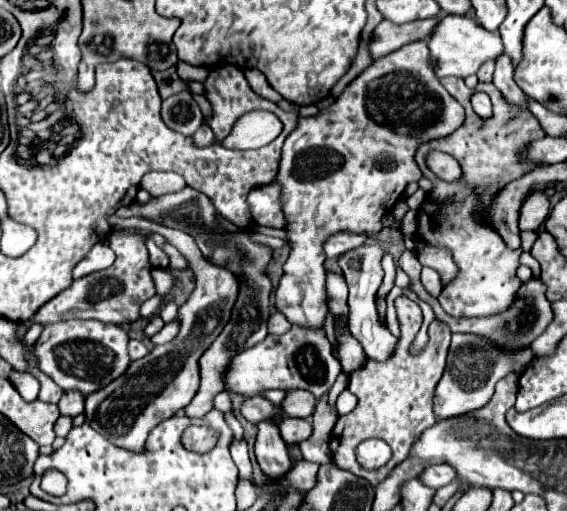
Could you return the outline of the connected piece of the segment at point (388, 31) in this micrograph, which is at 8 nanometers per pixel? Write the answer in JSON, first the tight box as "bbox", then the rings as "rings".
{"bbox":[370,16,440,60],"rings":[[[440,16],[434,18],[426,18],[426,20],[416,20],[416,22],[408,22],[408,24],[392,24],[390,20],[384,20],[382,24],[378,24],[374,38],[370,42],[370,56],[374,60],[384,58],[392,52],[396,52],[398,48],[416,42],[416,40],[426,40],[432,32],[434,26],[440,22]]]}

